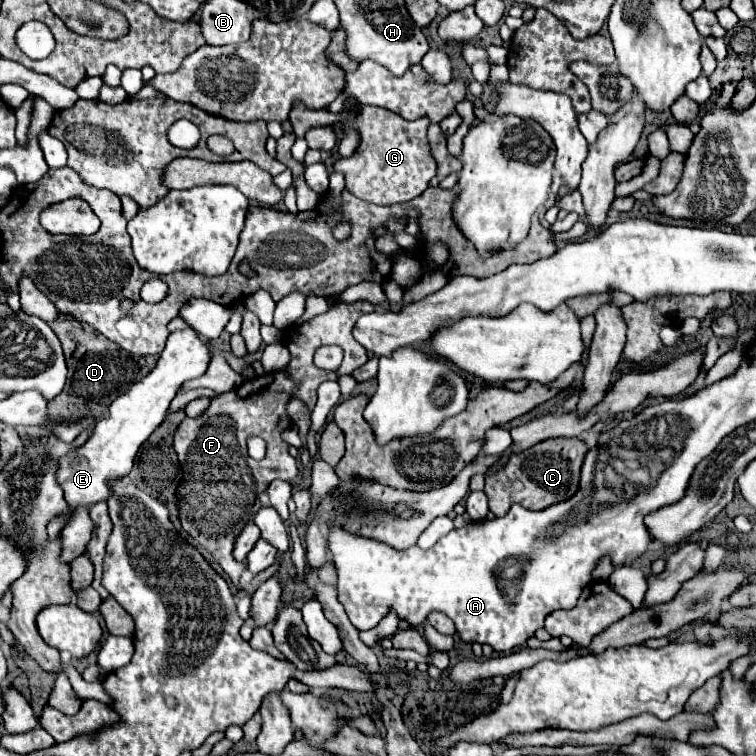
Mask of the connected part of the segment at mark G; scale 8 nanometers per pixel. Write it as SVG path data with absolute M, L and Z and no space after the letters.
M346 97L338 129L342 137L346 137L348 129L354 129L360 137L356 151L350 157L334 163L334 171L346 177L346 191L374 205L404 203L418 197L428 187L428 181L436 175L436 163L430 155L426 139L428 125L430 119L426 117L406 121L388 109L352 103L352 99Z

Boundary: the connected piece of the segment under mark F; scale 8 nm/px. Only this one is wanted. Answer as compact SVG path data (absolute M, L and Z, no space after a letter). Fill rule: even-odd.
M362 301L350 305L334 303L328 313L298 325L294 335L284 331L282 341L292 355L286 369L266 377L256 377L238 389L222 393L202 415L196 419L186 417L174 433L174 451L178 461L186 463L186 473L190 475L190 481L186 481L186 497L178 501L182 529L188 531L214 557L236 587L240 585L240 575L246 565L238 563L232 557L232 551L236 537L242 533L242 523L246 527L252 517L252 509L260 509L258 493L264 493L268 483L274 479L290 481L298 473L296 459L288 453L290 445L282 439L282 431L294 425L294 419L286 411L288 401L300 399L306 409L312 411L316 405L316 389L322 381L338 381L340 375L352 375L368 361L366 349L352 337L352 327L360 315L372 311L374 307ZM322 345L340 345L344 349L344 361L338 371L324 371L312 363L314 351ZM254 435L262 437L268 445L262 461L252 459L246 449L248 437Z

